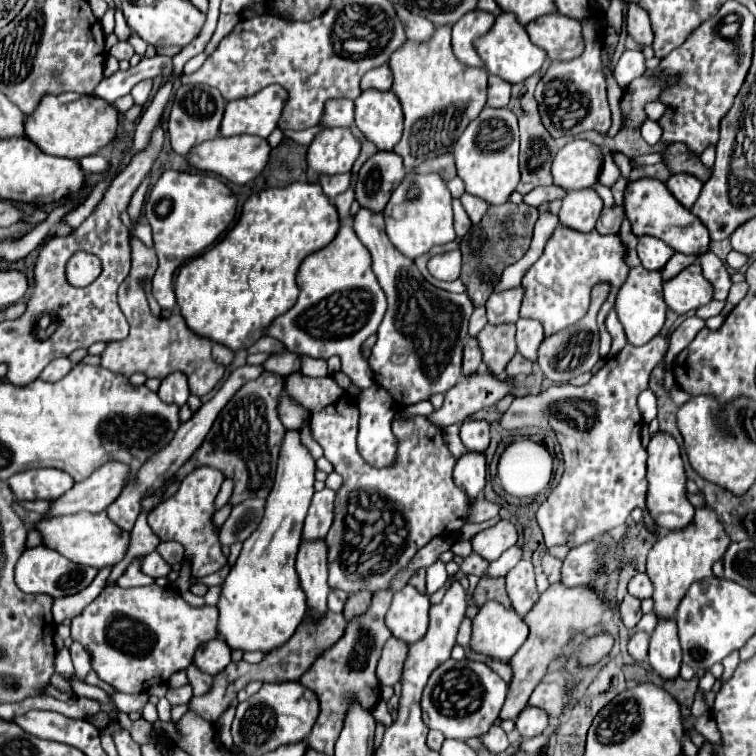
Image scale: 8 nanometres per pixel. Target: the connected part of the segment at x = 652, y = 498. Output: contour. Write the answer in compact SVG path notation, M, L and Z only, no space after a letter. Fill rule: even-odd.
M662 431L654 433L648 443L648 483L650 483L650 489L648 489L646 505L656 525L662 531L684 529L694 517L694 507L686 499L686 473L684 473L684 463L680 457L680 445L668 433L662 433Z

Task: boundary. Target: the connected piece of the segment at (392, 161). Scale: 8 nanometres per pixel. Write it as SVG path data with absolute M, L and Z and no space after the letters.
M378 151L370 157L362 165L356 181L356 201L360 207L370 209L372 213L382 213L390 193L400 185L404 173L402 157L392 151Z

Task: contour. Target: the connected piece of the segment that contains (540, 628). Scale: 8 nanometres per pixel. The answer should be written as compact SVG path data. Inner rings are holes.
M548 553L542 557L542 569L548 575L548 581L554 583L554 585L550 585L546 589L546 593L540 595L534 609L524 617L526 625L530 627L530 635L524 641L524 645L516 651L516 655L510 659L514 679L512 679L510 689L508 689L508 697L506 697L506 703L502 707L502 713L500 713L502 719L516 719L520 715L520 711L528 705L528 699L530 699L534 687L548 673L548 665L556 659L566 657L566 649L572 647L574 635L583 635L588 627L597 626L602 613L606 609L610 609L610 603L612 603L608 593L602 591L602 589L594 591L588 585L570 588L558 583L562 561L556 559L556 557L550 557ZM568 622L573 622L571 631ZM564 641L566 641L566 649L564 649Z

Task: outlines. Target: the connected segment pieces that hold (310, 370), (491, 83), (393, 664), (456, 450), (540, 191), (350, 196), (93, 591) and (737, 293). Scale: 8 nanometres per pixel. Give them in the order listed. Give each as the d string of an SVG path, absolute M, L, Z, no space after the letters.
M302 357L302 373L308 377L326 377L326 361L324 359L310 359Z
M490 75L488 77L488 103L486 107L506 107L508 105L508 99L510 99L510 83L506 83L504 79L496 77L496 75Z
M390 637L382 649L376 675L380 679L380 685L396 685L400 679L402 663L406 657L408 645L404 641L398 641L396 637Z
M450 425L450 427L442 429L444 441L446 441L446 445L448 445L450 453L452 453L456 459L458 459L460 455L464 455L464 453L466 453L466 447L462 445L462 441L460 441L460 437L458 437L458 429L460 429L460 425Z
M536 187L534 191L530 191L528 195L524 195L524 203L532 205L532 207L540 207L542 203L550 203L554 199L562 199L566 197L566 191L562 187Z
M352 187L346 193L342 193L342 195L338 195L334 199L334 205L336 205L338 215L340 215L342 221L348 221L350 219L350 205L352 205L352 201L354 201L354 189Z
M100 569L98 575L96 575L96 579L94 579L84 591L76 593L76 595L70 595L70 597L54 599L54 605L52 605L54 623L60 625L64 619L72 619L72 617L76 617L78 613L82 613L82 609L100 595L100 591L102 591L104 585L106 585L106 579L108 579L110 571L112 571L112 569Z
M744 281L744 283L736 283L736 285L732 285L726 303L736 305L738 301L742 301L742 297L746 297L746 293L748 293L748 285L746 285L746 281Z

